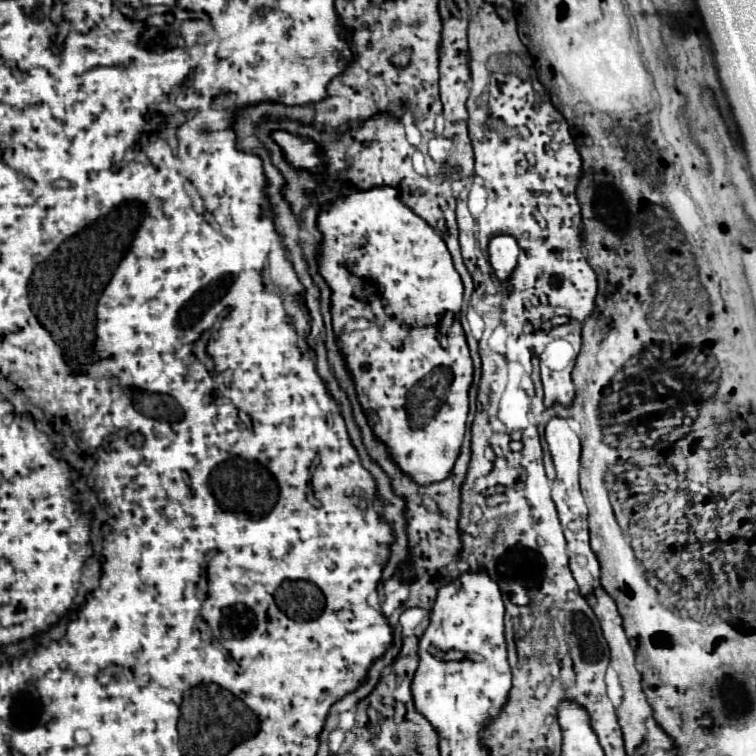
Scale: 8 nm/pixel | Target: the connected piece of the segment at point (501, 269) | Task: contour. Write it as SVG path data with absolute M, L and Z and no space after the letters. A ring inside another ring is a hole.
M496 235L490 239L490 263L498 279L506 281L516 267L518 259L518 245L516 239L510 235Z

